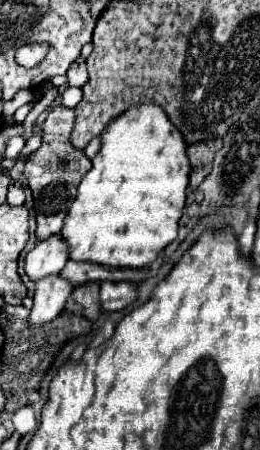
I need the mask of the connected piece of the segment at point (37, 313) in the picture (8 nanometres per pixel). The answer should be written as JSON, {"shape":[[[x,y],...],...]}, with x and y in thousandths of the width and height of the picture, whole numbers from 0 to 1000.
{"shape":[[[173,613],[165,622],[142,622],[135,658],[127,658],[127,684],[112,698],[112,716],[135,724],[165,724],[196,716],[242,684],[258,662],[273,658],[281,640],[242,622],[242,613]]]}

